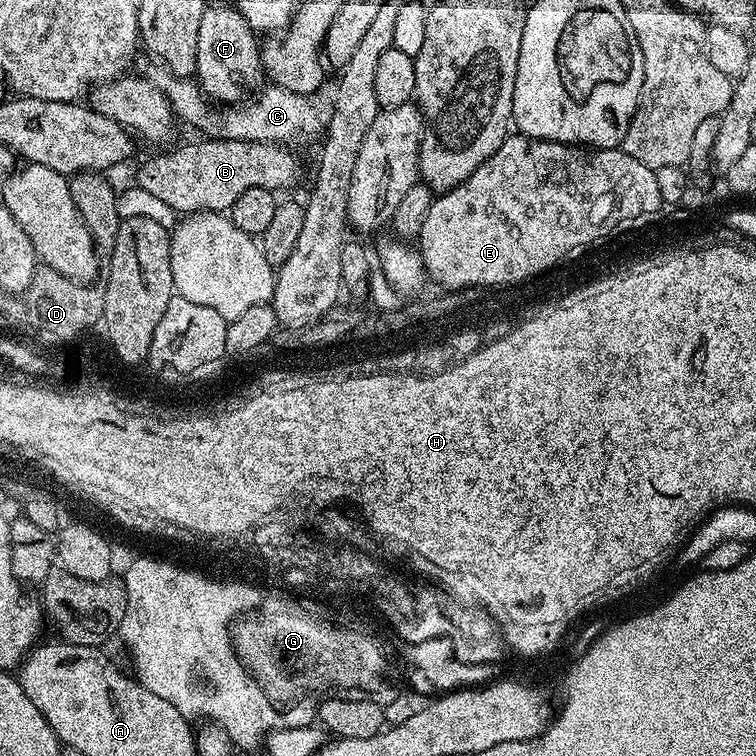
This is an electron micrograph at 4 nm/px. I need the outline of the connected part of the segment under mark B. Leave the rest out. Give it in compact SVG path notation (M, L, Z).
M196 138L193 144L184 144L173 152L164 152L161 156L152 156L136 172L136 184L148 196L153 196L160 204L173 208L179 214L193 212L227 213L246 194L246 190L261 188L277 194L284 194L287 188L296 188L300 184L300 164L288 153L285 147L276 144L263 144L253 140L213 140Z

